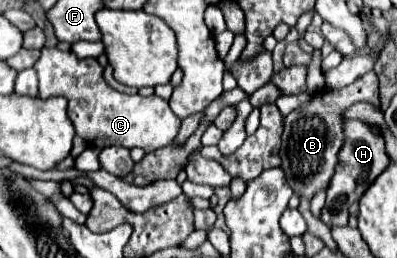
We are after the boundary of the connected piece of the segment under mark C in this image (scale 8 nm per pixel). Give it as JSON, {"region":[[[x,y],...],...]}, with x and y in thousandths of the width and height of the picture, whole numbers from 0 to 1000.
{"region":[[[108,186],[103,225],[83,264],[98,295],[98,372],[169,380],[169,442],[184,465],[189,512],[229,566],[345,566],[365,589],[390,589],[411,566],[426,566],[451,512],[456,465],[441,457],[421,388],[401,372],[325,372],[285,349],[259,310],[259,256],[239,225],[194,225],[179,194],[159,202],[149,186]]]}

